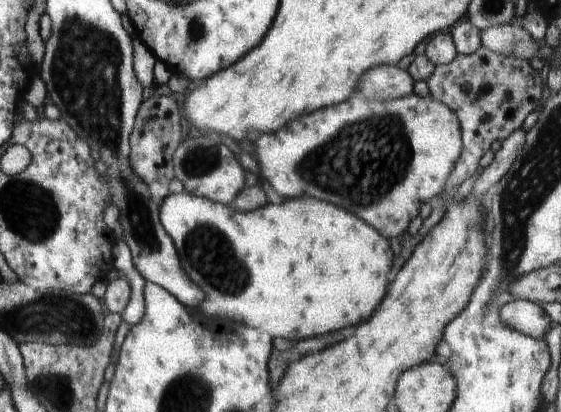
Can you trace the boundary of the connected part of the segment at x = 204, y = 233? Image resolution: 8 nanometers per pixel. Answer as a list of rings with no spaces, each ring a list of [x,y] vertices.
[[[183,191],[179,194],[168,194],[159,208],[160,223],[162,223],[164,231],[172,238],[184,273],[204,292],[204,301],[202,301],[202,305],[198,306],[198,309],[207,316],[236,321],[248,328],[258,330],[260,335],[268,333],[271,338],[290,339],[290,337],[286,337],[286,333],[300,333],[300,339],[308,339],[308,337],[318,337],[318,335],[338,331],[348,325],[356,325],[360,319],[368,319],[386,293],[388,273],[390,273],[392,262],[395,259],[389,240],[382,237],[371,225],[366,225],[362,219],[346,213],[340,207],[324,203],[322,200],[287,199],[278,205],[268,203],[258,207],[256,211],[242,213],[236,209],[234,202],[222,205],[222,203],[214,203],[206,197]]]

